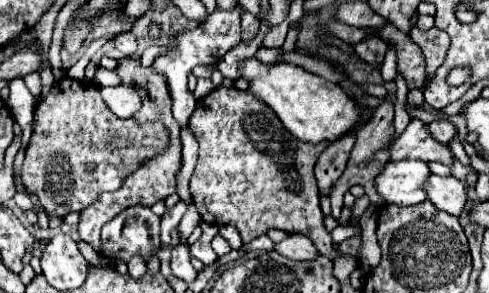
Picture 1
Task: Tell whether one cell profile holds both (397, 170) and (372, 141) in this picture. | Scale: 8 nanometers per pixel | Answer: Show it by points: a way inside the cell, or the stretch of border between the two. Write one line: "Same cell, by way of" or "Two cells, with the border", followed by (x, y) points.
Two cells, with the border (386, 204), (385, 199), (375, 189), (375, 181), (383, 172), (385, 165), (391, 161)

